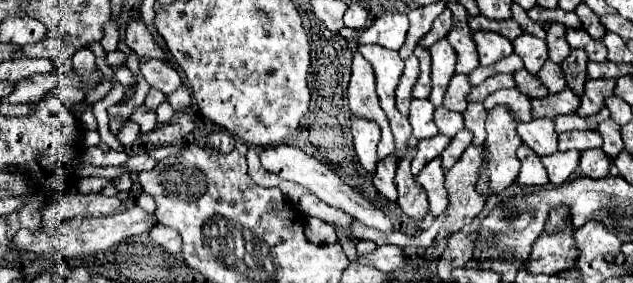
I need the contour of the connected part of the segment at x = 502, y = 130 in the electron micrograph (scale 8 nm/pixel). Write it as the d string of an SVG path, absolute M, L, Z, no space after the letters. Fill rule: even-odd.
M493 108L489 110L487 116L487 140L485 140L485 150L483 150L483 168L479 170L479 180L477 180L477 192L483 196L491 196L497 192L503 192L515 182L515 176L519 174L519 158L517 158L517 148L521 146L521 140L515 132L517 122L515 118L507 112L507 108Z

